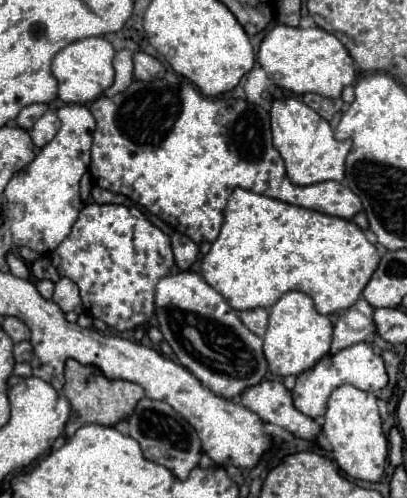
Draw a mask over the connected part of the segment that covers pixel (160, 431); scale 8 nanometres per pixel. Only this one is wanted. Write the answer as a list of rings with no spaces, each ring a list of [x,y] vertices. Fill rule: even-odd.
[[[143,398],[137,404],[135,412],[129,416],[129,436],[139,442],[147,460],[165,466],[177,480],[185,480],[189,472],[199,464],[201,442],[197,438],[197,432],[165,402]]]

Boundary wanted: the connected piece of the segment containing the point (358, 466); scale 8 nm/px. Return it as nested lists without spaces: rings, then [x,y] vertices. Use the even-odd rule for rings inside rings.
[[[343,384],[333,390],[323,418],[323,434],[331,444],[337,466],[355,480],[377,482],[383,476],[387,458],[387,438],[381,428],[377,398],[371,392],[363,392],[355,386]]]

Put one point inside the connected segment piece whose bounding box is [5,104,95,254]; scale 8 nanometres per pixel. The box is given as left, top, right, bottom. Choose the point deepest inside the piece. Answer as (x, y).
(44, 201)

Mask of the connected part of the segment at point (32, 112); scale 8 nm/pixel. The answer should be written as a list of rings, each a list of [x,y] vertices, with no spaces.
[[[31,104],[31,106],[25,106],[25,108],[19,112],[15,124],[21,126],[21,128],[25,128],[25,130],[31,130],[31,128],[33,128],[33,122],[35,122],[41,114],[45,114],[47,110],[49,110],[47,104]]]

